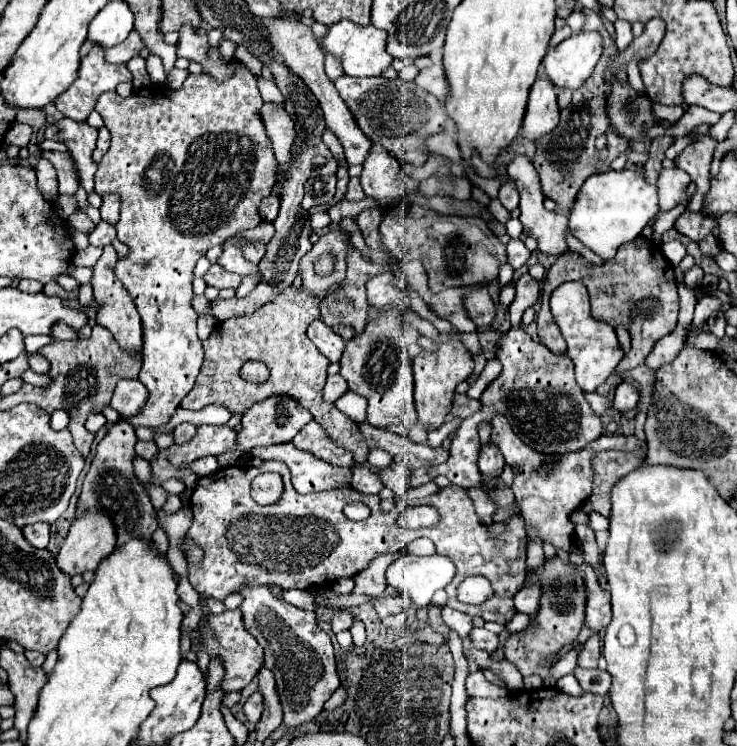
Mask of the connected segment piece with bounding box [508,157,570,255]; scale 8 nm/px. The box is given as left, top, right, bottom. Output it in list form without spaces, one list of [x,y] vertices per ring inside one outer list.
[[[516,157],[510,165],[508,165],[508,175],[516,181],[516,187],[520,191],[520,221],[524,225],[524,229],[528,229],[530,233],[522,233],[520,239],[526,239],[528,235],[538,239],[538,249],[546,255],[564,255],[568,253],[568,243],[566,243],[566,227],[568,227],[568,217],[564,213],[556,213],[556,211],[548,211],[544,209],[542,201],[542,187],[540,187],[540,177],[536,173],[536,169],[532,167],[532,163],[526,157]]]

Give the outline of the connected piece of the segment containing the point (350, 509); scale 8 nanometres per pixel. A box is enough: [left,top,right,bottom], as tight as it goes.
[344,503,370,521]

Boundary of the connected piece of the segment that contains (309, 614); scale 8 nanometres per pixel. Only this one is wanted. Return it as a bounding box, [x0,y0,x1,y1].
[242,585,340,727]

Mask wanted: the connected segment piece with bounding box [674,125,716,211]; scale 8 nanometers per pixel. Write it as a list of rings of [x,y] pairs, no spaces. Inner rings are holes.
[[[698,125],[690,135],[694,135],[692,145],[688,145],[676,159],[676,167],[682,167],[696,185],[696,191],[688,203],[688,210],[702,209],[702,199],[710,189],[710,163],[716,141],[710,137],[710,125]]]

